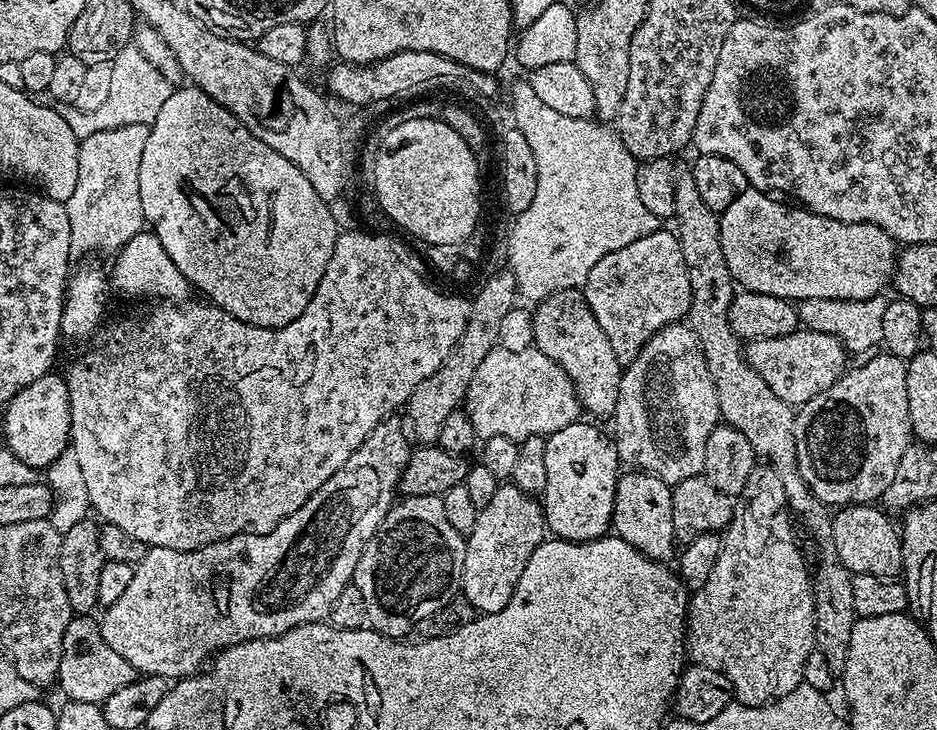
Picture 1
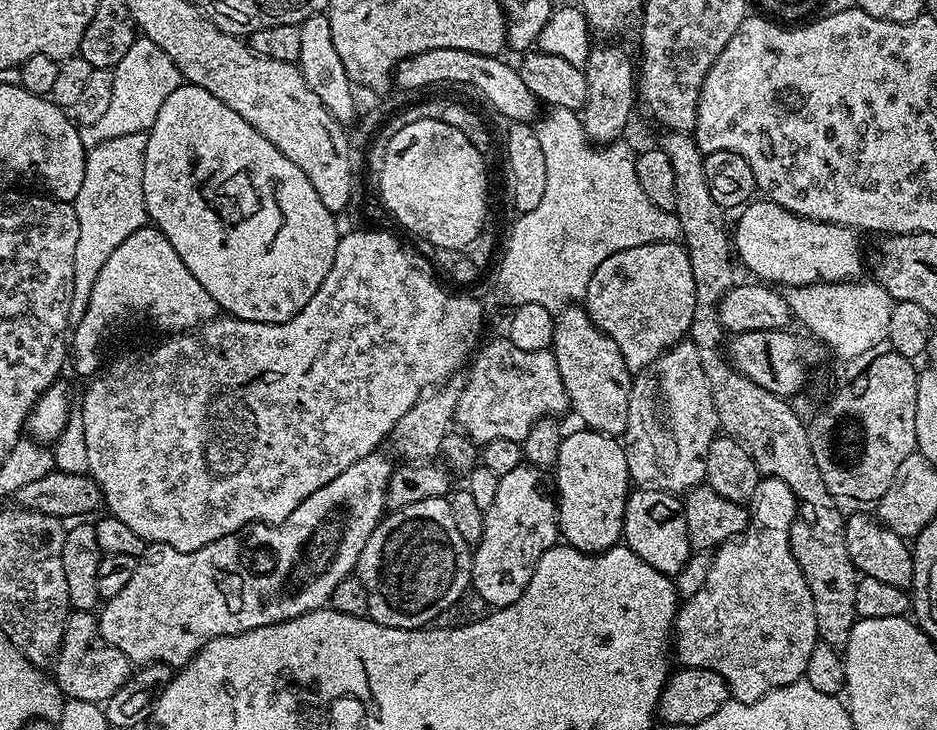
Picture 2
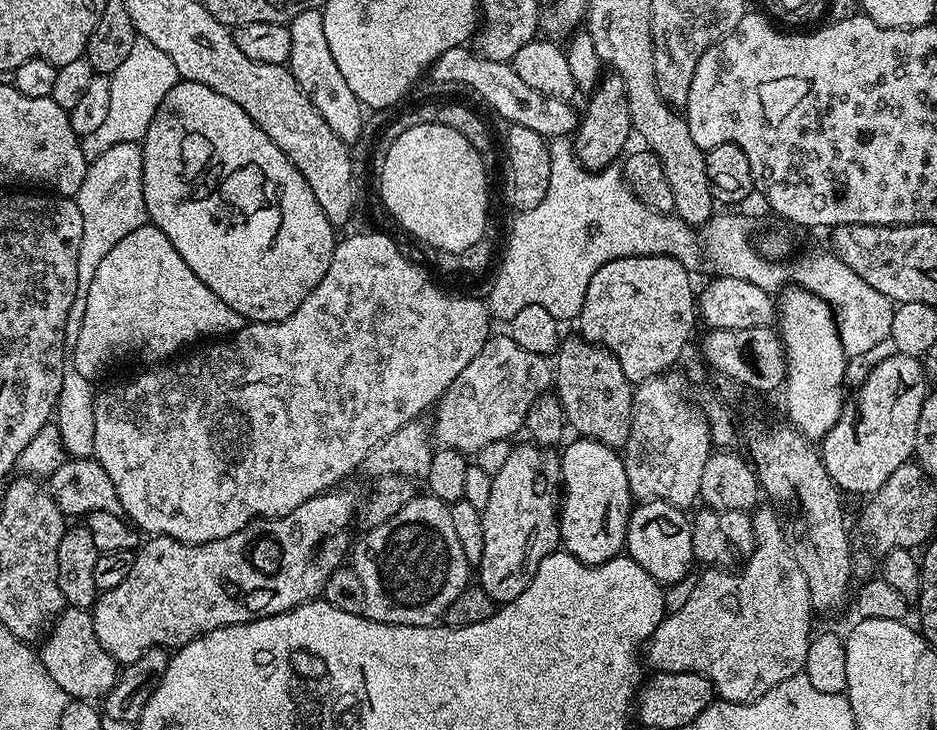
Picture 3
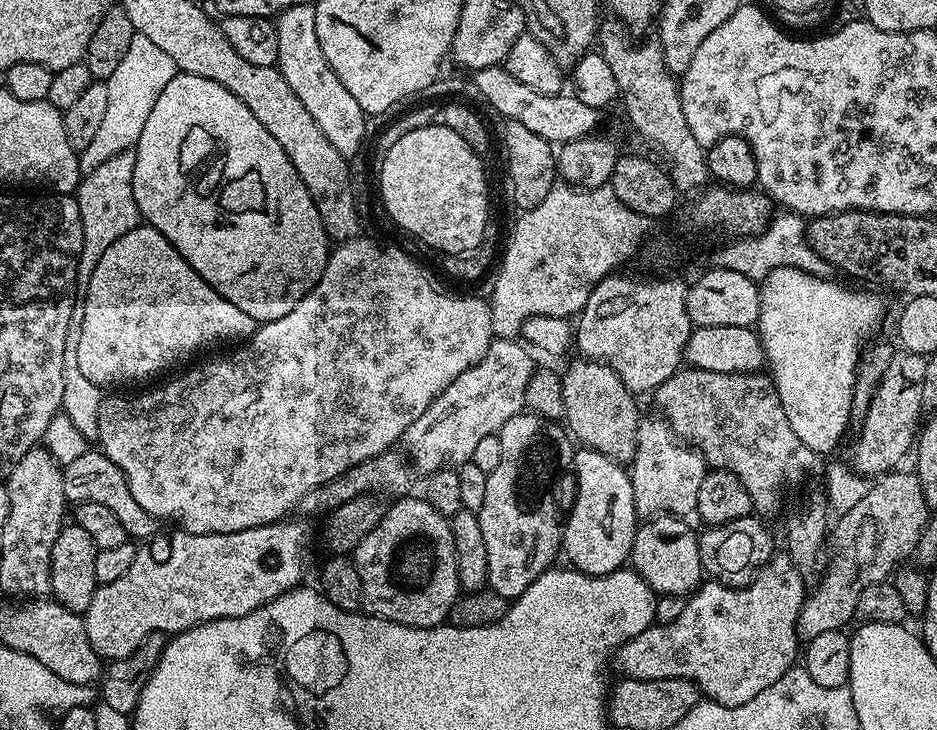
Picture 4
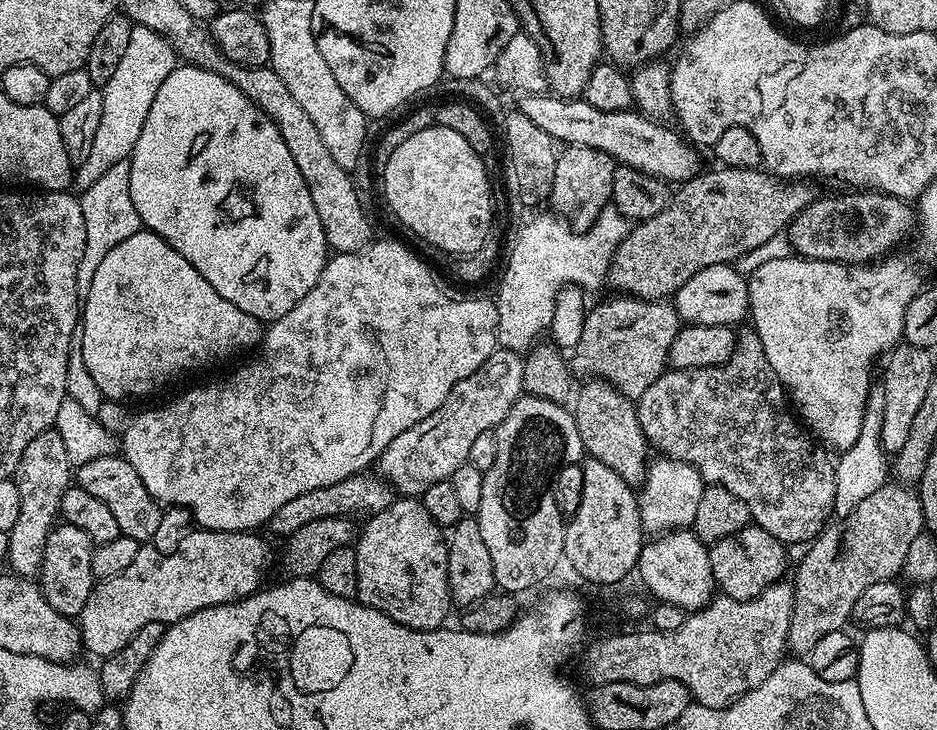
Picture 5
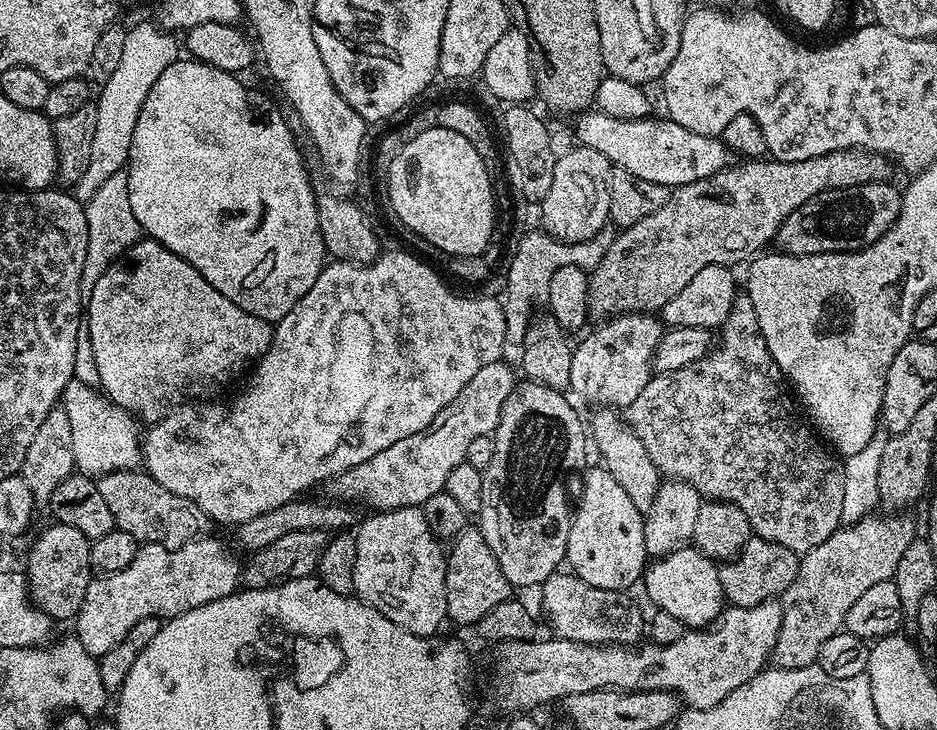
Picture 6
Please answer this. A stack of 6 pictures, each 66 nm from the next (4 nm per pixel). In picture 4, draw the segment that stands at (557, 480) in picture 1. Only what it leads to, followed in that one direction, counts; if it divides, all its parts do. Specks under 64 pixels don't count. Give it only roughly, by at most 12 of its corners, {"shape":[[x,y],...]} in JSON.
{"shape":[[575,453],[576,501],[562,524],[567,563],[609,576],[638,527],[631,475]]}

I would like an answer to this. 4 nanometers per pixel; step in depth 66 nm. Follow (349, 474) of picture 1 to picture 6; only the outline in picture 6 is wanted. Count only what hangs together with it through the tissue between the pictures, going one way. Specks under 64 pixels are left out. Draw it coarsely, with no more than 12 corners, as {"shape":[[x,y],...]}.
{"shape":[[208,535],[141,543],[92,579],[74,634],[98,658],[142,618],[237,591],[241,557]]}

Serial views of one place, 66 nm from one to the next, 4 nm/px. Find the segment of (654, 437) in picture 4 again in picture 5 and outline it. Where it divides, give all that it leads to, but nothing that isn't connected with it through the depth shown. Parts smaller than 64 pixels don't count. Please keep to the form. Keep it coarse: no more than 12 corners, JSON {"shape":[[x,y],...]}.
{"shape":[[661,455],[638,488],[648,534],[691,529],[706,487]]}

